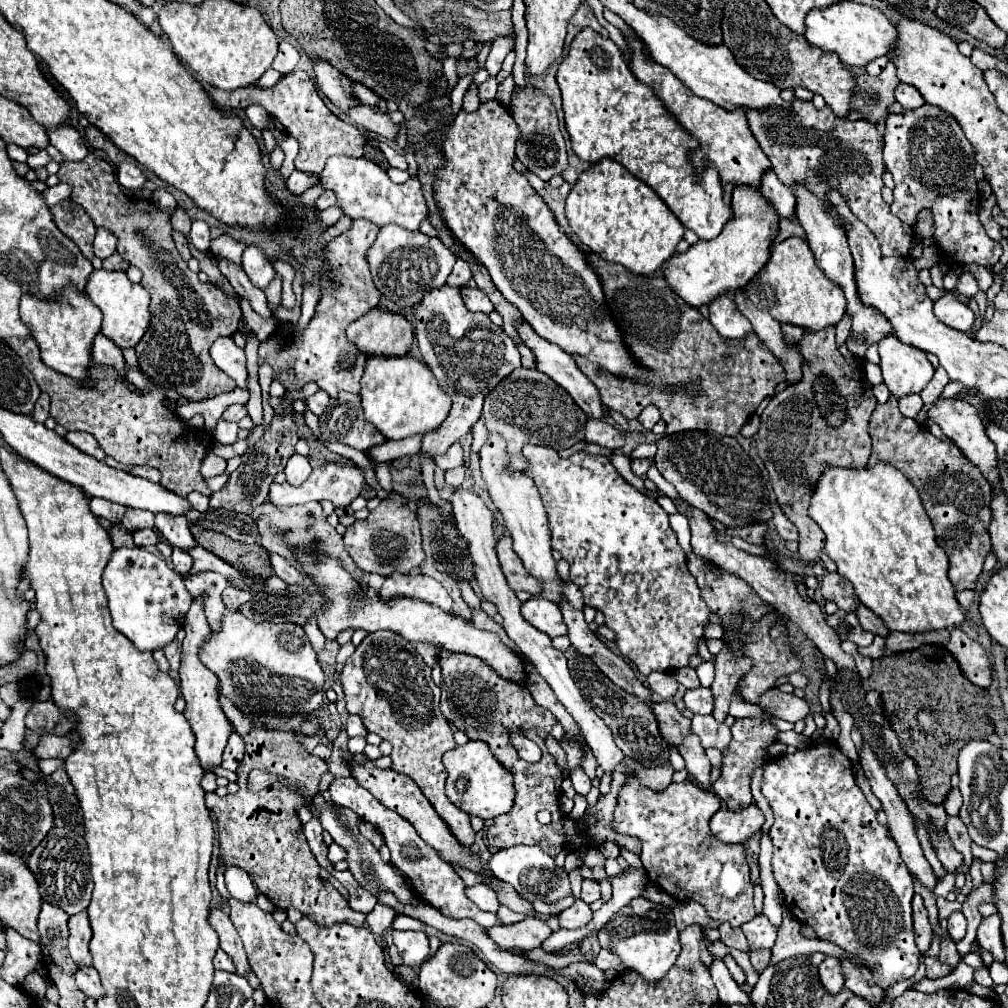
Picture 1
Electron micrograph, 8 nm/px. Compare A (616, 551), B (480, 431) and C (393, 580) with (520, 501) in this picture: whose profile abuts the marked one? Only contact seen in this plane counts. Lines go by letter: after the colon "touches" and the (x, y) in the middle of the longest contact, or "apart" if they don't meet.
A: touches (542, 504)
B: touches (483, 443)
C: apart

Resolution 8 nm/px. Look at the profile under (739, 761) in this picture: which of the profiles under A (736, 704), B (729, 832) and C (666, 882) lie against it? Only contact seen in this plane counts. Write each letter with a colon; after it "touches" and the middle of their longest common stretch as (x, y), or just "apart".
A: touches (750, 716)
B: touches (737, 809)
C: touches (718, 797)

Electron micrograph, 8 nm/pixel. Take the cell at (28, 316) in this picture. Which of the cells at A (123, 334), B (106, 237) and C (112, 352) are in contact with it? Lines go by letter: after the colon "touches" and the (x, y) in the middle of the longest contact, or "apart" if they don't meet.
A: touches (98, 308)
B: apart
C: touches (91, 348)

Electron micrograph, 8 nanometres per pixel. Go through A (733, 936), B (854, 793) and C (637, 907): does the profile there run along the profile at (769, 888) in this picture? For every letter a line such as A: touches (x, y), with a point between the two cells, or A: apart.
A: apart
B: touches (773, 874)
C: apart

